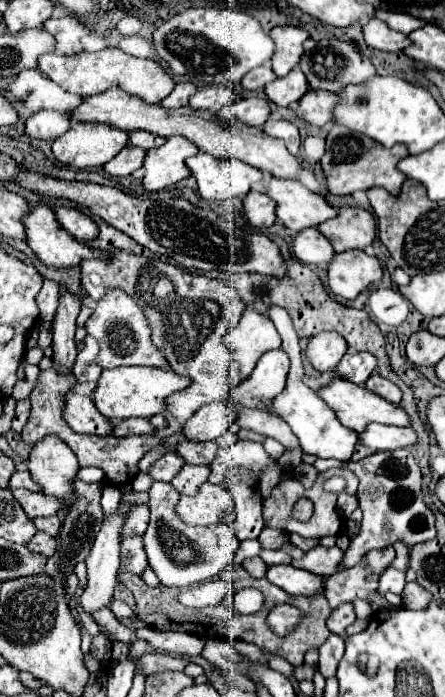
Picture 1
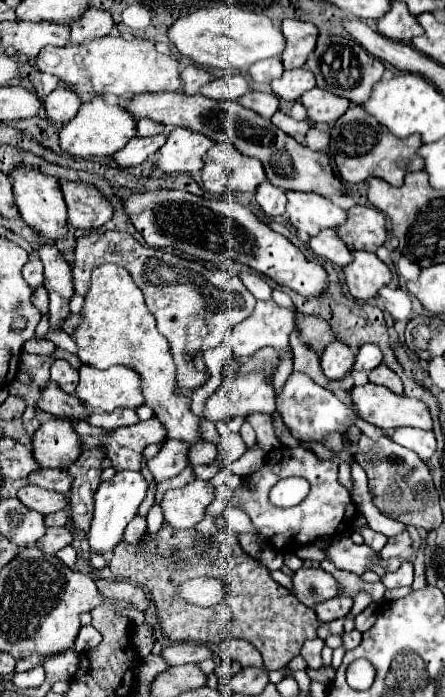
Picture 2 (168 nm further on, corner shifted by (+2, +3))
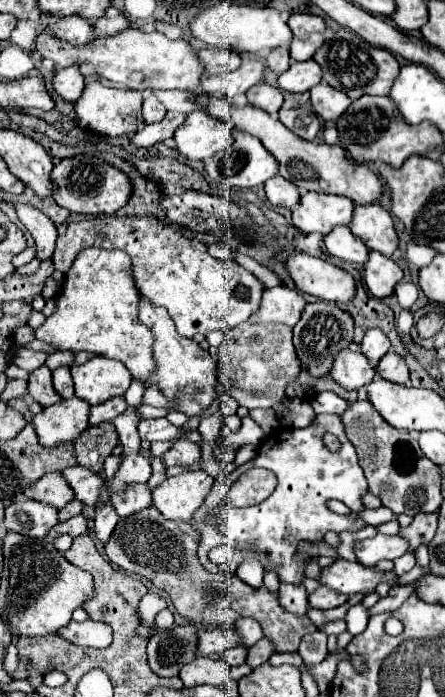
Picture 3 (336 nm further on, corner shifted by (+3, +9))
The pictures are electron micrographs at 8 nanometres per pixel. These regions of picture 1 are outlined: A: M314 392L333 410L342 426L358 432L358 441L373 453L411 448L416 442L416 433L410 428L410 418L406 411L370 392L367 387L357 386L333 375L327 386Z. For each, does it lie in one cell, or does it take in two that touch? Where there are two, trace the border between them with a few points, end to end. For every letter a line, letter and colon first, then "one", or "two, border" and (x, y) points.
A: two, border (409, 427), (371, 422), (358, 433)

